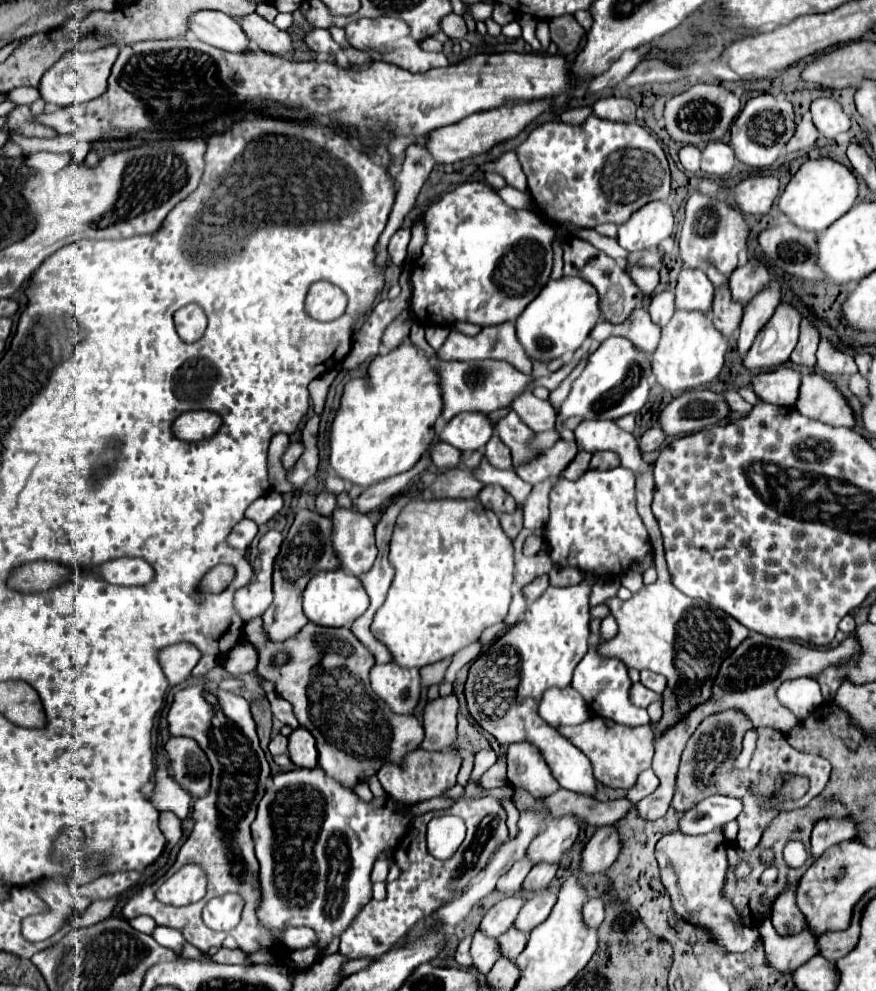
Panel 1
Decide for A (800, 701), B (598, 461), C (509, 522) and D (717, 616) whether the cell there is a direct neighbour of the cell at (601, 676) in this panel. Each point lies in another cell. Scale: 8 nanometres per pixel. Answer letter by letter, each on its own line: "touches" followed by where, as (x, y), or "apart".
A: apart
B: apart
C: apart
D: touches (612, 657)

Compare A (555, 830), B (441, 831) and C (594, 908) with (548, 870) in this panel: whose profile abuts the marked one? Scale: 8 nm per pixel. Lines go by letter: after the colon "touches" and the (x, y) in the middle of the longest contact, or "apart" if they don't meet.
A: touches (546, 863)
B: apart
C: apart

